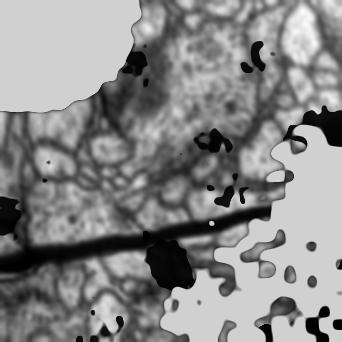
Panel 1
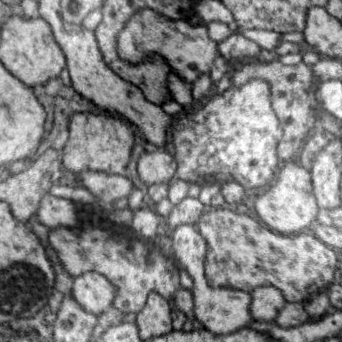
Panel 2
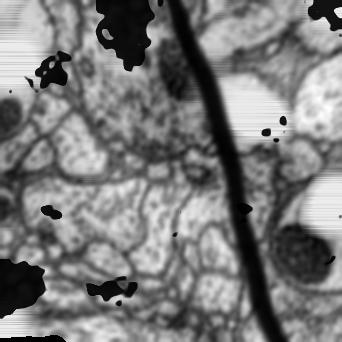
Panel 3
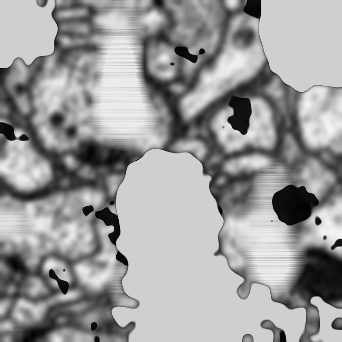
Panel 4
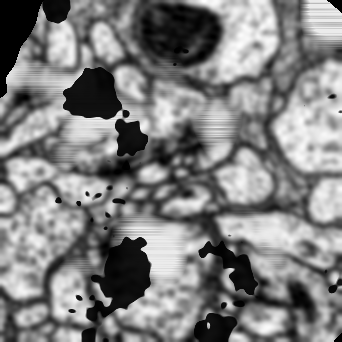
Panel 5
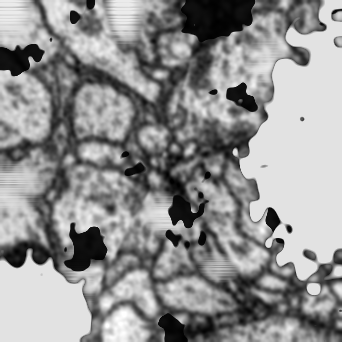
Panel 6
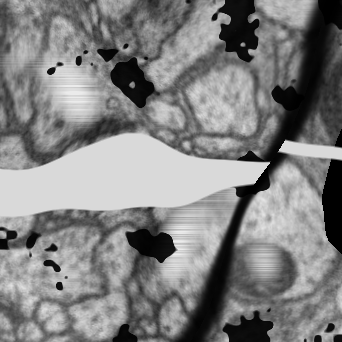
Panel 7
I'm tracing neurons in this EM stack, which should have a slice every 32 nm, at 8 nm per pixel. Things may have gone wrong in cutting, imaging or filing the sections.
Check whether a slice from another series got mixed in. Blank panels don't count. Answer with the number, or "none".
none

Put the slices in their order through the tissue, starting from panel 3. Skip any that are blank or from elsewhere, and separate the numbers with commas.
3, 1, 6, 4, 5, 7, 2

